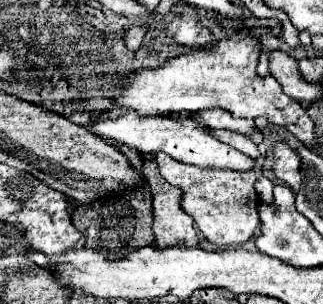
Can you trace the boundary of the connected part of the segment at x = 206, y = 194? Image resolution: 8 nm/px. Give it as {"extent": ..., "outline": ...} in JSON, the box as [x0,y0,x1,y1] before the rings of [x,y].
{"extent":[156,153,262,247],"outline":[[[158,153],[156,161],[162,177],[184,191],[182,207],[188,215],[194,217],[200,233],[210,243],[214,243],[216,247],[218,243],[220,247],[238,247],[256,235],[260,227],[260,217],[258,217],[260,197],[254,191],[254,183],[258,177],[262,177],[260,171],[236,173],[230,169],[200,169],[174,161],[164,153]]]}

